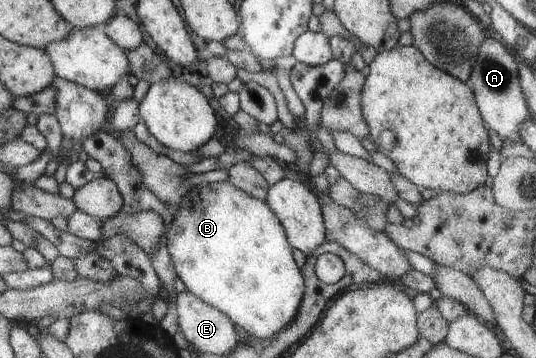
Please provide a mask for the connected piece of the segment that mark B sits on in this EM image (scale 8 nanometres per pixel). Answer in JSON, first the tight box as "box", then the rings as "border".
{"box":[166,181,304,339],"border":[[[230,181],[201,184],[188,189],[188,193],[182,197],[182,203],[180,203],[178,211],[174,211],[171,221],[168,223],[166,251],[168,251],[170,256],[170,263],[174,267],[174,273],[181,279],[185,289],[192,292],[192,295],[196,295],[198,299],[202,299],[204,303],[208,303],[208,305],[216,307],[218,311],[222,311],[233,325],[244,329],[249,337],[254,337],[254,339],[270,339],[274,333],[278,334],[280,329],[284,329],[288,323],[292,323],[292,319],[296,317],[296,309],[298,309],[298,305],[302,301],[304,282],[300,268],[294,263],[292,248],[286,239],[284,229],[282,229],[280,221],[276,219],[276,216],[270,211],[265,201],[260,201],[260,199],[244,193],[242,189],[234,187]]]}

